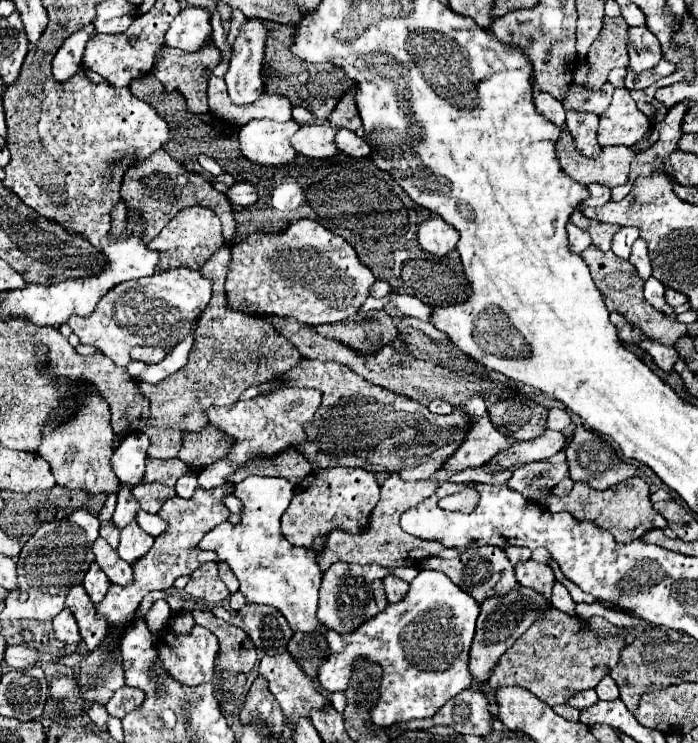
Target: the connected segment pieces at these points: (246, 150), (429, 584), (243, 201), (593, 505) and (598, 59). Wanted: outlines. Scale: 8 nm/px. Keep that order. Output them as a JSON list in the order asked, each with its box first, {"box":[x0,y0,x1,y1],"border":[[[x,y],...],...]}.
[{"box":[240,120,298,166],"border":[[[252,120],[240,128],[240,150],[246,158],[254,158],[258,164],[272,166],[272,164],[286,164],[292,162],[296,152],[292,152],[290,146],[290,136],[296,134],[298,122],[288,120],[288,122],[274,122],[274,120]]]},{"box":[318,570,480,726],"border":[[[420,570],[418,576],[410,582],[406,598],[398,604],[388,604],[372,622],[366,622],[356,634],[332,634],[330,630],[320,630],[328,642],[328,656],[318,668],[318,682],[326,692],[346,692],[350,676],[356,662],[368,660],[382,666],[382,682],[378,704],[370,710],[370,720],[376,726],[394,726],[396,722],[408,722],[414,718],[434,716],[450,698],[466,690],[472,682],[468,674],[468,652],[474,638],[474,624],[480,613],[480,605],[462,592],[446,574],[436,570]]]},{"box":[224,182,258,206],"border":[[[238,182],[234,186],[230,186],[224,196],[236,204],[236,206],[250,206],[258,200],[258,194],[256,194],[256,188],[252,184],[244,184],[244,182]]]},{"box":[546,478,668,544],"border":[[[628,478],[616,486],[610,486],[608,490],[594,490],[586,482],[576,482],[572,492],[568,496],[556,496],[548,494],[546,508],[550,512],[570,512],[578,522],[592,522],[598,528],[608,530],[618,544],[628,544],[640,536],[644,536],[652,528],[666,528],[668,522],[652,508],[648,484],[642,478]]]},{"box":[584,16,628,90],"border":[[[604,16],[604,26],[600,36],[592,42],[586,62],[590,66],[590,72],[584,80],[586,90],[600,90],[612,68],[626,68],[628,66],[628,24],[622,16],[610,18]]]}]

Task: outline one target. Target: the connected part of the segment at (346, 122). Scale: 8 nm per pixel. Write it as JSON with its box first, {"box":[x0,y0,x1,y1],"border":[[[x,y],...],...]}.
{"box":[328,88,362,132],"border":[[[350,88],[340,98],[340,102],[336,104],[336,108],[330,112],[328,124],[332,128],[348,128],[348,130],[356,132],[362,126],[360,116],[358,116],[358,110],[356,110],[356,104],[354,104],[354,96],[356,96],[356,88]]]}

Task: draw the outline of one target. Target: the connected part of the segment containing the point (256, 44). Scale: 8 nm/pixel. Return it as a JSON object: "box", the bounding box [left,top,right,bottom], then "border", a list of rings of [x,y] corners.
{"box":[224,20,264,104],"border":[[[248,20],[234,44],[230,70],[224,78],[228,86],[228,96],[234,104],[252,104],[264,92],[264,84],[260,78],[260,62],[264,60],[264,26],[260,26],[260,22],[262,20]]]}

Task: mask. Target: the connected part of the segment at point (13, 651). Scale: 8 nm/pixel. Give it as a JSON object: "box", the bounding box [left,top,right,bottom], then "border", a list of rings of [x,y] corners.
{"box":[4,646,38,670],"border":[[[8,646],[4,652],[4,662],[12,668],[24,670],[38,662],[38,652],[32,648],[24,648],[24,646]]]}

